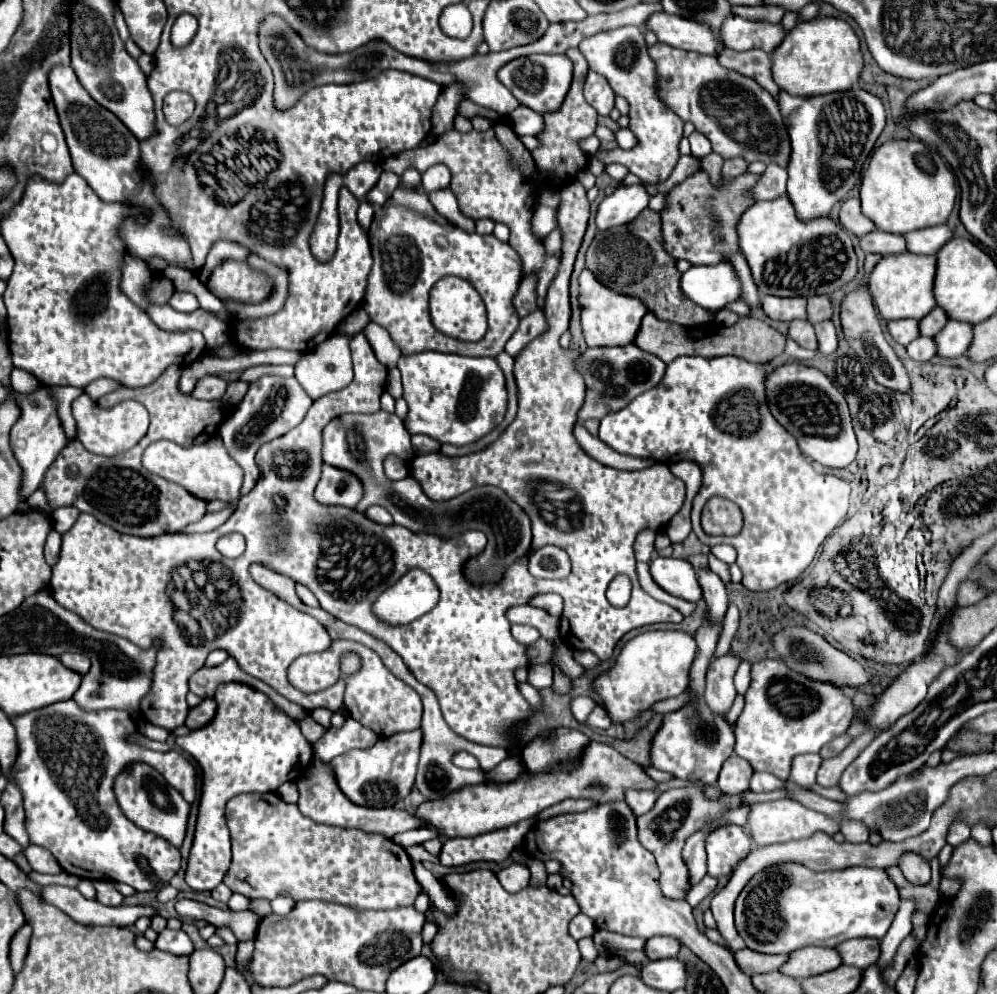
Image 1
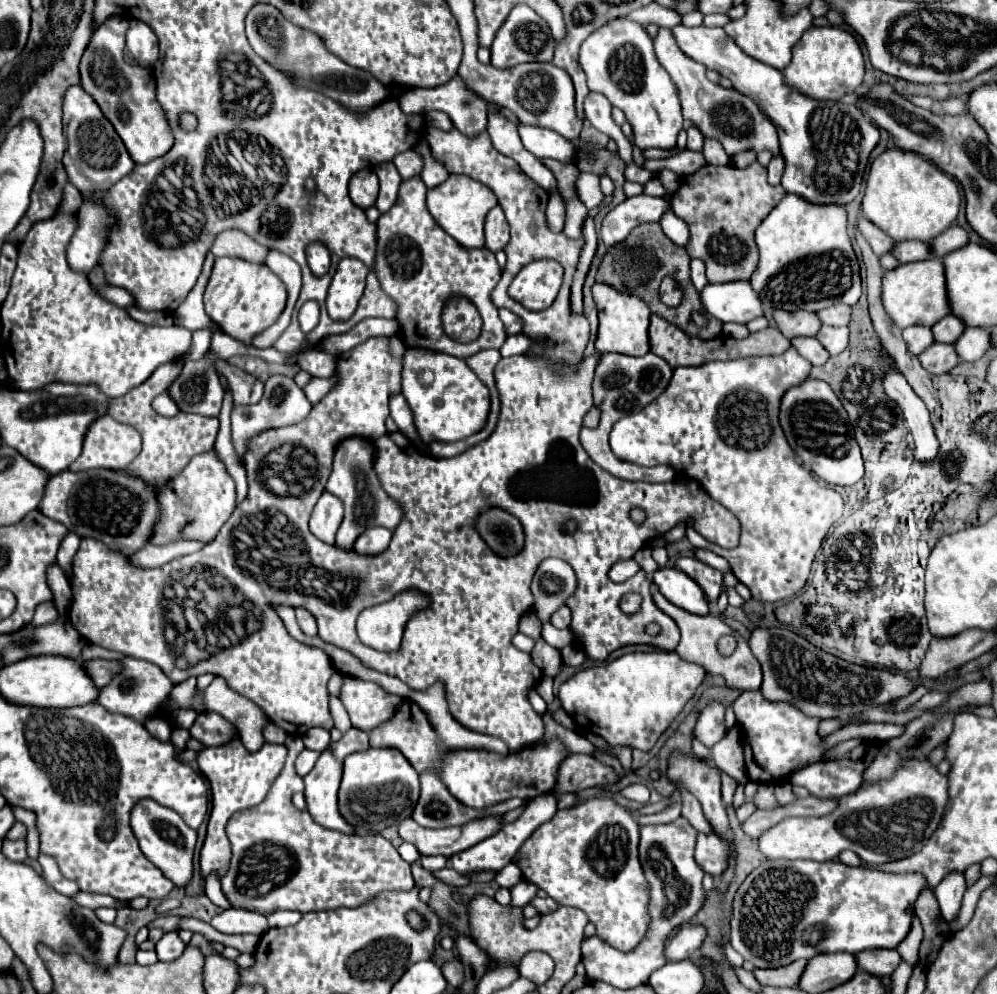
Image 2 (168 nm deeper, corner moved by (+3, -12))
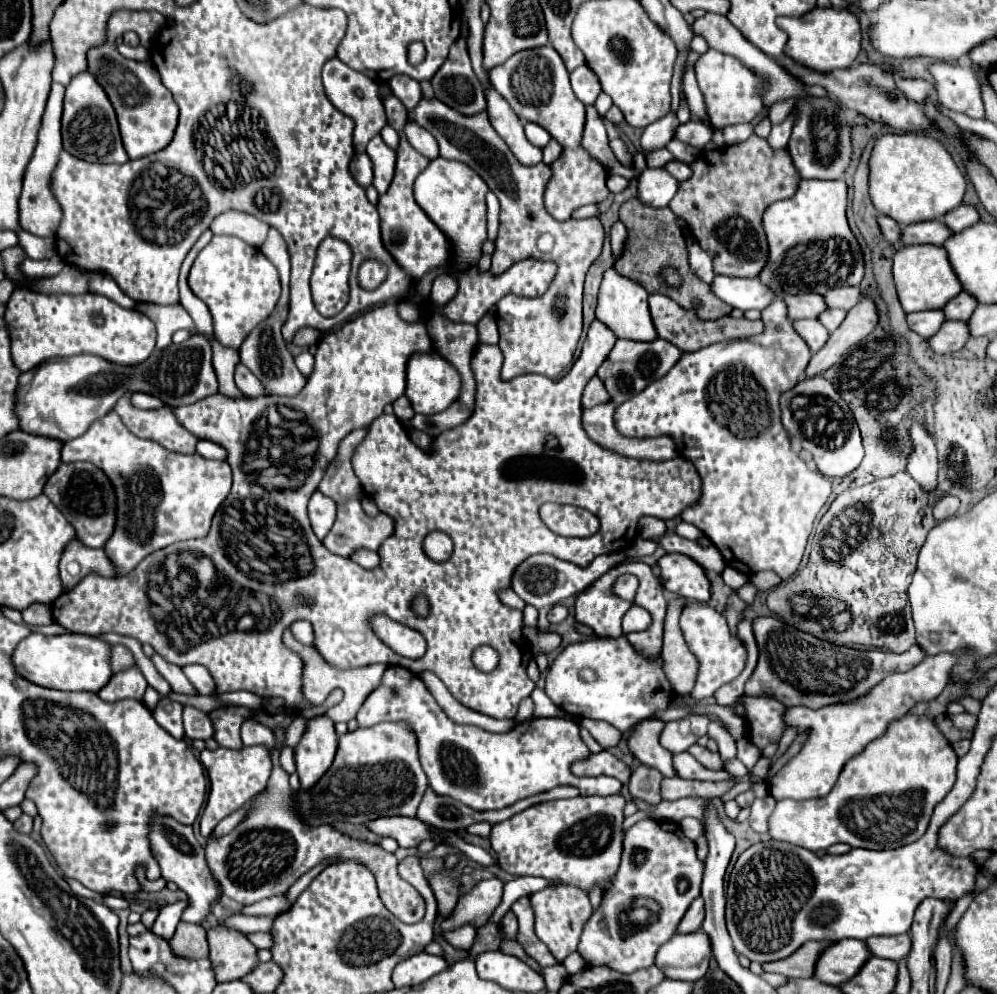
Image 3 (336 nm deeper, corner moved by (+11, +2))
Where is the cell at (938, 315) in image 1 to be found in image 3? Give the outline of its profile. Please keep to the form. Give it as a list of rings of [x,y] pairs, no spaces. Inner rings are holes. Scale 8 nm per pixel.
[[[960,292],[944,306],[946,320],[968,320],[970,314],[976,310],[976,306],[978,306],[978,300],[974,296],[970,296],[968,292]]]

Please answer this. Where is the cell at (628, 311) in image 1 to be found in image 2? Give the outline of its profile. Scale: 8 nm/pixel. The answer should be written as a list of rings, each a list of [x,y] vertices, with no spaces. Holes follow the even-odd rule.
[[[594,284],[592,298],[598,310],[598,336],[594,342],[594,348],[598,354],[618,352],[626,356],[642,356],[650,350],[650,344],[648,344],[650,310],[640,298],[620,294],[614,288],[608,288],[606,284]]]

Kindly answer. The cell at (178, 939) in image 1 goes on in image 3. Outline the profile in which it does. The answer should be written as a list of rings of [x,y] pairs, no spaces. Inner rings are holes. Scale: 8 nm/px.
[[[188,902],[166,904],[166,906],[160,910],[160,914],[158,914],[158,918],[156,918],[154,926],[152,926],[154,934],[158,934],[158,936],[170,940],[172,934],[174,934],[174,930],[176,930],[176,926],[178,926],[178,922],[180,922],[180,916],[182,916],[182,912],[184,912],[186,906],[188,906]]]

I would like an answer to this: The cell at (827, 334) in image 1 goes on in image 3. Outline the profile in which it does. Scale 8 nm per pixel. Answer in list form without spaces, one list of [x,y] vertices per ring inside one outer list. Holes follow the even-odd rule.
[[[828,308],[826,312],[822,312],[822,314],[818,316],[818,320],[820,320],[830,332],[834,332],[834,330],[842,324],[844,318],[846,318],[846,310],[832,310],[832,308]]]

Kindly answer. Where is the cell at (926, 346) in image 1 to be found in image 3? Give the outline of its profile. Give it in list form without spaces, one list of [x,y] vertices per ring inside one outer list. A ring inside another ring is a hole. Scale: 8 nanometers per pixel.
[[[946,320],[942,324],[942,328],[928,340],[932,350],[938,354],[954,354],[960,348],[964,348],[964,344],[970,338],[970,330],[968,330],[968,322],[954,322],[954,320]]]

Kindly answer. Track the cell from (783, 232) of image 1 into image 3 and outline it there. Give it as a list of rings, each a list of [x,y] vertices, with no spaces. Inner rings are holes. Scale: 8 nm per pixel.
[[[802,180],[798,186],[798,192],[788,198],[774,202],[764,212],[764,230],[770,244],[770,258],[766,268],[760,272],[760,280],[770,286],[776,294],[804,294],[804,292],[816,292],[826,294],[832,288],[838,286],[858,286],[864,278],[864,256],[860,250],[858,240],[854,238],[848,218],[846,218],[846,206],[848,206],[848,186],[844,180]]]

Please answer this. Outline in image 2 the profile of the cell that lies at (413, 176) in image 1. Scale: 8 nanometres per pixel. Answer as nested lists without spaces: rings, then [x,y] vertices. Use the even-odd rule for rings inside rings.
[[[408,150],[402,156],[398,156],[398,160],[394,160],[394,164],[396,164],[396,168],[404,180],[420,176],[422,174],[422,162],[424,162],[422,154],[418,154],[414,150]]]

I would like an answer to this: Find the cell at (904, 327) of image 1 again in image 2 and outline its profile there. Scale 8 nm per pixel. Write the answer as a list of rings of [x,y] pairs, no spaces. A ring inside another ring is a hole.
[[[910,326],[902,332],[902,336],[906,340],[906,346],[908,346],[910,354],[920,354],[934,342],[932,332],[926,326]]]

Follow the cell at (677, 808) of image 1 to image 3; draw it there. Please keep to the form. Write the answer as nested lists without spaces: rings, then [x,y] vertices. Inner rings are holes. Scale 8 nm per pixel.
[[[638,820],[626,834],[624,834],[624,848],[622,848],[622,862],[614,882],[602,894],[600,908],[590,916],[584,926],[578,952],[586,958],[592,966],[608,966],[618,972],[630,974],[640,968],[654,966],[654,958],[658,948],[668,942],[678,928],[678,922],[686,914],[688,906],[700,896],[700,882],[704,874],[704,862],[696,856],[696,844],[690,842],[676,822],[666,820]]]

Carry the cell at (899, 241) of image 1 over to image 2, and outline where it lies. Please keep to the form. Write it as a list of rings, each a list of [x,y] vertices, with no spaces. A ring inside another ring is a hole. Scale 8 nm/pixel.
[[[896,242],[892,252],[890,252],[898,262],[916,262],[916,260],[926,260],[930,256],[930,248],[926,242]]]

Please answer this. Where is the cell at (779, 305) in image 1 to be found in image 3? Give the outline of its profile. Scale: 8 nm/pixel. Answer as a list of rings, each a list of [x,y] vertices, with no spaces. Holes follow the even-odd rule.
[[[798,294],[798,296],[784,296],[788,304],[788,312],[792,320],[800,318],[818,318],[820,312],[824,312],[828,306],[824,302],[824,296],[818,294]]]

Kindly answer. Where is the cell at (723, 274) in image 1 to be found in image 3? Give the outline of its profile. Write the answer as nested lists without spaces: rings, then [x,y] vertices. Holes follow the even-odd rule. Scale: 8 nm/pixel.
[[[716,276],[712,282],[712,290],[720,300],[744,312],[750,308],[764,310],[774,298],[774,292],[766,284],[758,282],[758,278]]]

